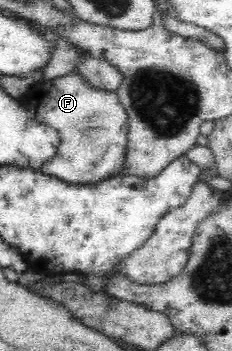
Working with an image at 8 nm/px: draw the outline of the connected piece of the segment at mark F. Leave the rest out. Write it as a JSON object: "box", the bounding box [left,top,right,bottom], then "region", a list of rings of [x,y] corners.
{"box":[18,74,128,185],"region":[[[76,74],[43,80],[18,99],[29,115],[57,129],[59,144],[54,156],[39,171],[74,185],[90,185],[122,171],[125,164],[128,117],[117,92],[94,90]]]}

